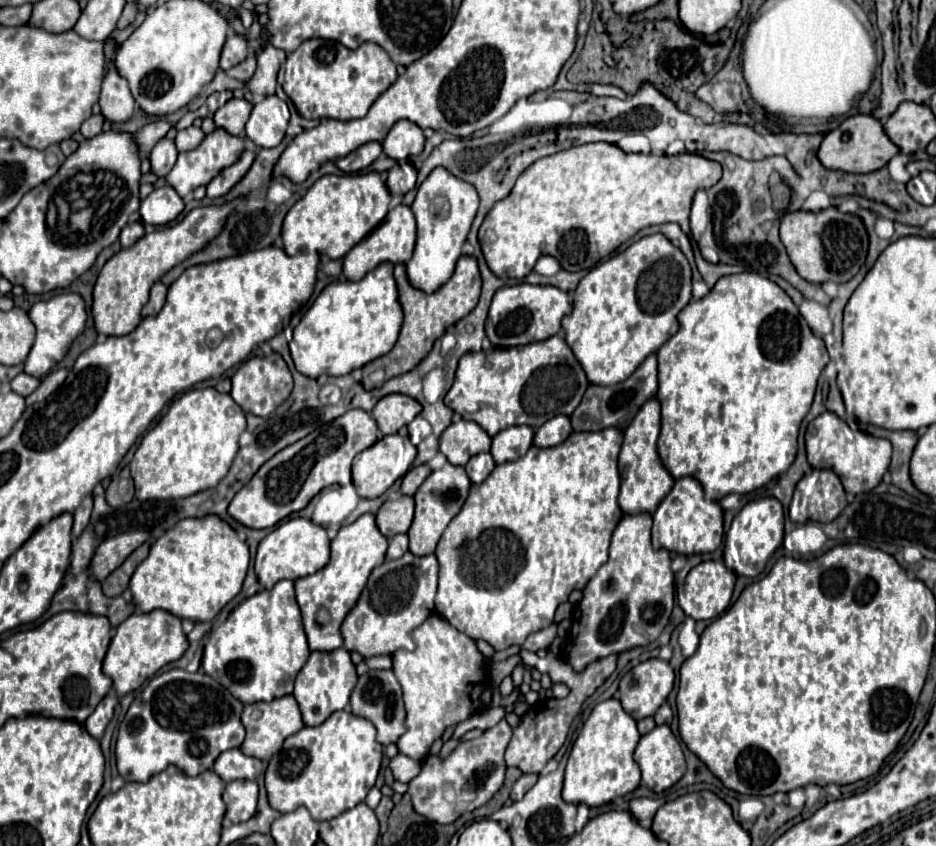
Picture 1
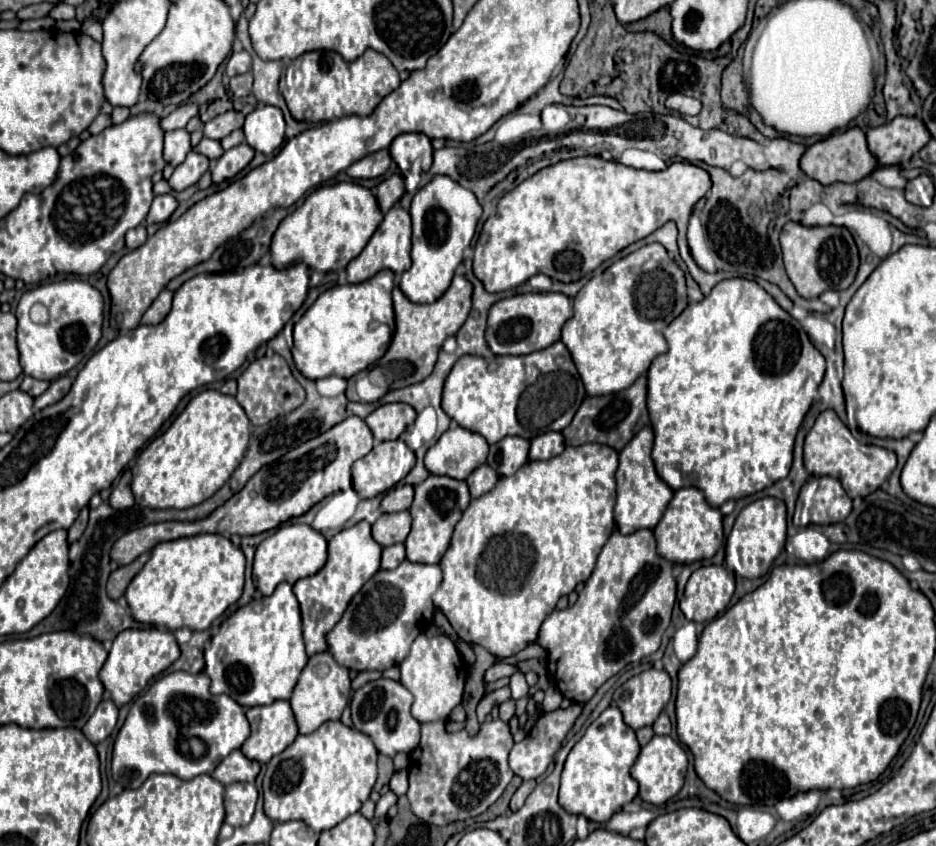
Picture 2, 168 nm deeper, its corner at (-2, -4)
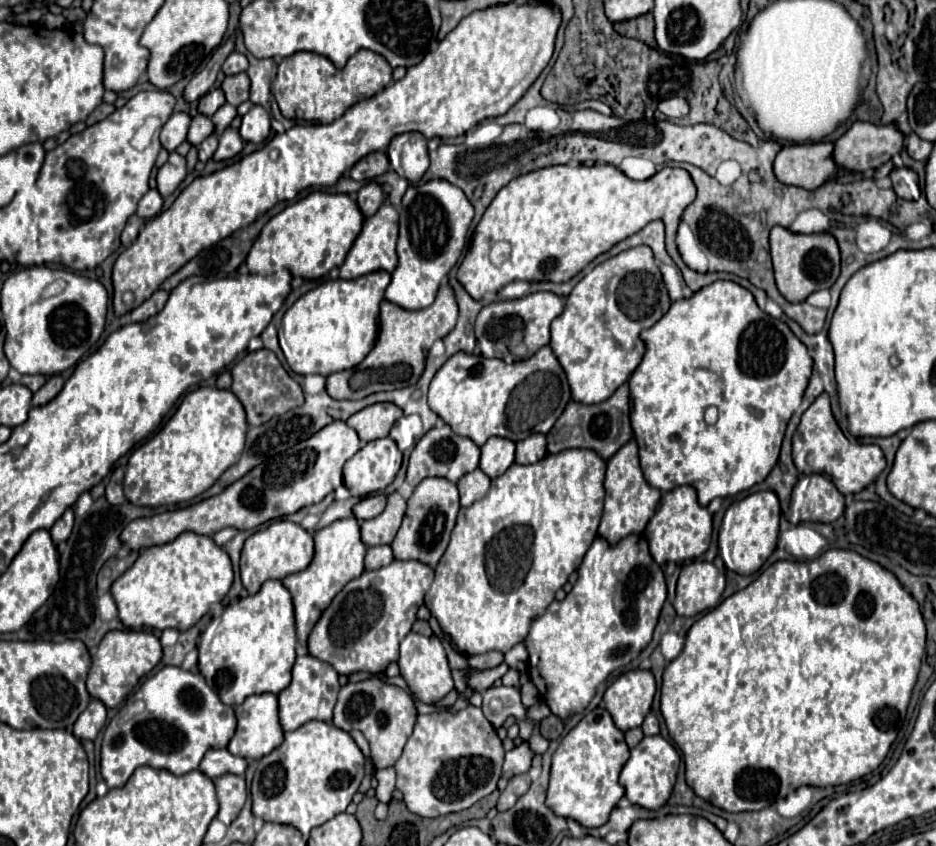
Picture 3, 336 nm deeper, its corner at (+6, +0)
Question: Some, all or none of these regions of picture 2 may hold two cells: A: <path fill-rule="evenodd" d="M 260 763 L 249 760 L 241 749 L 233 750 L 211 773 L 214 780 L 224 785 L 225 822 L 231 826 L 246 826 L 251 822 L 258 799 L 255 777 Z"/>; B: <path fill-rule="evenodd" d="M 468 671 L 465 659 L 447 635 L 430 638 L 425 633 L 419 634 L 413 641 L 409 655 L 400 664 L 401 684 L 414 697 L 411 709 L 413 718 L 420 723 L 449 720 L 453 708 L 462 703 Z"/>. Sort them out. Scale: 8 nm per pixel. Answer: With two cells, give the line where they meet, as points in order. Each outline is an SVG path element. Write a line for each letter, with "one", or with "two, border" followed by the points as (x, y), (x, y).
A: two, border (253, 783), (249, 781), (235, 781), (224, 786)
B: one

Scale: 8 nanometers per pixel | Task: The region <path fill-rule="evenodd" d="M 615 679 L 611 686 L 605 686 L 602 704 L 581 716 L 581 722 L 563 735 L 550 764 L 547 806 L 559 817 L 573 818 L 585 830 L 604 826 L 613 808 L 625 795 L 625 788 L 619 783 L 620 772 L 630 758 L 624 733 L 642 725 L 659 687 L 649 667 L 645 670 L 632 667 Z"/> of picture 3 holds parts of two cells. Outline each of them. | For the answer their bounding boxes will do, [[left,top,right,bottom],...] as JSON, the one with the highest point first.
[[602,667,659,733],[546,704,630,830]]

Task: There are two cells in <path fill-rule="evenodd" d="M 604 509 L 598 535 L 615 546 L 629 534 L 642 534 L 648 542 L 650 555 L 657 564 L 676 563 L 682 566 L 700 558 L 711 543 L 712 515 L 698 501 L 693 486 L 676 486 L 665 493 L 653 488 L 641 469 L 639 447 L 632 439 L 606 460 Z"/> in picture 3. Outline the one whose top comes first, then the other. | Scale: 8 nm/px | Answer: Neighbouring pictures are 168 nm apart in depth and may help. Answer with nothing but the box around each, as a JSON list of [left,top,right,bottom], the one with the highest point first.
[[598,439,662,546],[642,486,712,566]]

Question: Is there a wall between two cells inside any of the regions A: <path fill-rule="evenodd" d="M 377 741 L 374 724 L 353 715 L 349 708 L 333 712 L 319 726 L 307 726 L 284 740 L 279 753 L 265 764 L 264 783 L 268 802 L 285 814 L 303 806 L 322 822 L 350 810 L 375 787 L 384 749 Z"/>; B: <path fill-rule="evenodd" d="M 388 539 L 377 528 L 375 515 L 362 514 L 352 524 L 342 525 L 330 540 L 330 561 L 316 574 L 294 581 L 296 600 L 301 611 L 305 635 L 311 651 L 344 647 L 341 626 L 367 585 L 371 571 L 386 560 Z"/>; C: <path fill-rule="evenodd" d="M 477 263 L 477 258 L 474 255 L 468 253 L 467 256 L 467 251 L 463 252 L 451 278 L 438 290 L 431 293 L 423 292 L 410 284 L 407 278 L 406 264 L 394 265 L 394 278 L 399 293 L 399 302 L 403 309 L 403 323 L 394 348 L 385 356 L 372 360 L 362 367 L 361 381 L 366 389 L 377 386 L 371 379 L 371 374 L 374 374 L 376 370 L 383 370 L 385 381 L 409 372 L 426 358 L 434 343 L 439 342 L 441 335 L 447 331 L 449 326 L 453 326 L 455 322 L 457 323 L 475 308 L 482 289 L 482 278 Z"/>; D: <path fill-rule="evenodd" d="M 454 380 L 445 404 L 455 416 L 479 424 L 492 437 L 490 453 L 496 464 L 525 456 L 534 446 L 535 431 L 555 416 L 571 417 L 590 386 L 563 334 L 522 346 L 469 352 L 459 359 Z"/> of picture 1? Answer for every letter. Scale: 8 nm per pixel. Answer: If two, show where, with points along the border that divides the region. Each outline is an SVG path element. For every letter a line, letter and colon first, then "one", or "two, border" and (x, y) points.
A: one
B: one
C: one
D: two, border (534, 431), (529, 425), (525, 424), (509, 425), (492, 437)

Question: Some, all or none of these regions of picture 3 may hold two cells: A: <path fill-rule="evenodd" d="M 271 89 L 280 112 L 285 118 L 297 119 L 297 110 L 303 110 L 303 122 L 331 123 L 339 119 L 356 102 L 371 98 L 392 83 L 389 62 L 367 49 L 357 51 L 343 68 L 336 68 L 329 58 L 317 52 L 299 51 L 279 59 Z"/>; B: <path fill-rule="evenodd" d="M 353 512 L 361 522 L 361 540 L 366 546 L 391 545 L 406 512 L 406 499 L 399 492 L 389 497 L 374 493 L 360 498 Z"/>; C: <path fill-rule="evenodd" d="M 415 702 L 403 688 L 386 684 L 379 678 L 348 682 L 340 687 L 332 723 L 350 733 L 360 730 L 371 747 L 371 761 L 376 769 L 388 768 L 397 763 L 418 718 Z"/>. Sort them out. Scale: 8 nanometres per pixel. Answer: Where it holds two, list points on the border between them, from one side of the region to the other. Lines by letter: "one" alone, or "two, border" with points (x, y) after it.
A: one
B: two, border (388, 497), (385, 507), (377, 515), (361, 522)
C: one

